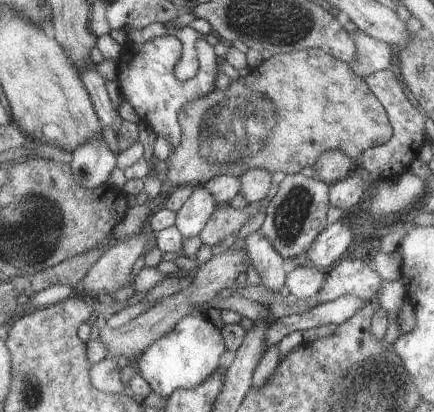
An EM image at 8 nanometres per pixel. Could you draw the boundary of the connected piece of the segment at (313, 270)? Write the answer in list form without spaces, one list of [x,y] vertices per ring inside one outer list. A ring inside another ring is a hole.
[[[315,265],[297,267],[287,275],[287,287],[291,295],[297,295],[301,299],[315,299],[329,279],[327,273],[329,271],[317,269]]]

